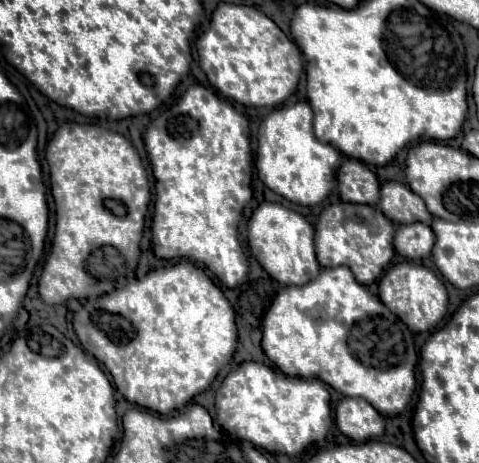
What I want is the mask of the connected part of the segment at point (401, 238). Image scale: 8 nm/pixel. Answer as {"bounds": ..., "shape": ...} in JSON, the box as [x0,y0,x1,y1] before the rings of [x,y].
{"bounds":[394,222,434,260],"shape":[[[414,222],[414,224],[396,226],[394,248],[400,256],[410,260],[422,260],[430,256],[432,246],[434,246],[434,232],[428,224]]]}

